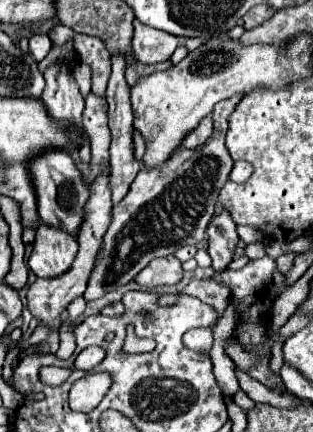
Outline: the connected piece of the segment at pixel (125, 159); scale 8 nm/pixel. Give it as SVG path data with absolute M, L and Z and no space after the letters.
M117 55L111 57L113 61L113 71L109 77L109 85L105 91L107 103L109 103L109 129L111 129L111 147L109 147L109 189L111 189L111 197L113 203L119 203L133 179L137 177L137 173L141 171L139 161L133 157L133 111L131 111L131 103L129 103L129 85L125 81L125 57Z

